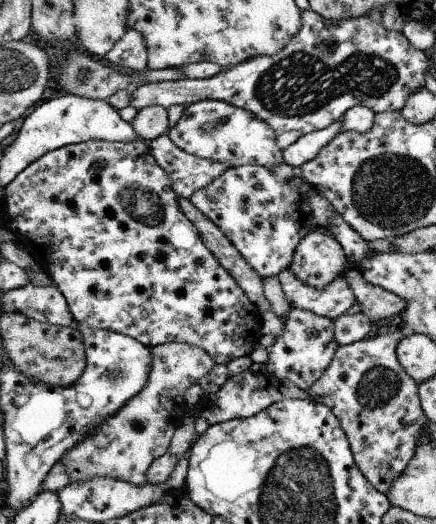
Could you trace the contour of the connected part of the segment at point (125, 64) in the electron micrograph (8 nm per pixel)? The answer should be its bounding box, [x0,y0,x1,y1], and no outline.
[102,30,148,73]

